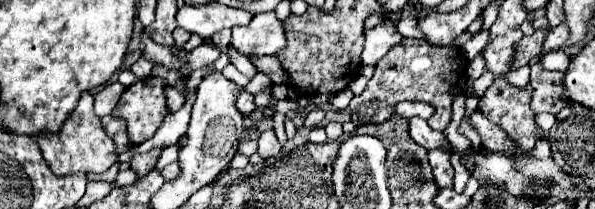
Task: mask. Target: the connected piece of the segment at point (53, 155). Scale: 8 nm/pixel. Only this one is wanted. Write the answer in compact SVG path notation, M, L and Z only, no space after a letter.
M84 92L76 110L72 112L72 116L64 122L62 132L60 134L44 134L40 138L36 138L44 160L50 164L52 172L56 176L72 176L78 172L106 172L112 164L118 162L118 152L114 142L106 136L100 118L94 114L92 110L94 98L90 92Z

